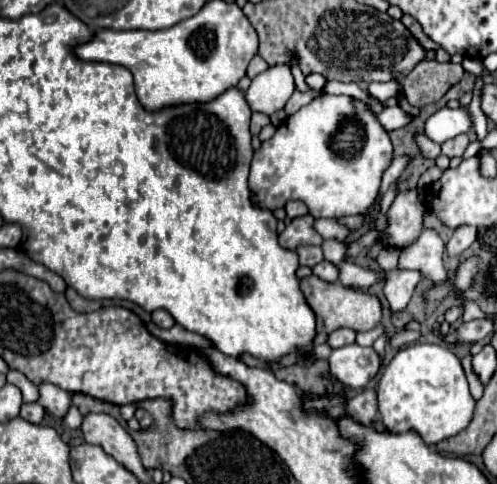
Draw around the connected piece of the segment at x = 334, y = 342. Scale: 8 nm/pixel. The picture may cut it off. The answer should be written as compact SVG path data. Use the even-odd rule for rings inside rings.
M337 329L337 331L329 333L329 337L327 337L327 345L331 349L337 349L337 347L343 347L349 343L355 343L355 331L349 331L349 329Z

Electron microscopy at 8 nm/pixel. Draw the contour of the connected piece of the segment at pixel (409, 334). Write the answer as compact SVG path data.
M406 330L400 333L394 333L390 337L390 344L393 348L398 349L403 345L410 344L411 339L415 340L421 336L420 331Z

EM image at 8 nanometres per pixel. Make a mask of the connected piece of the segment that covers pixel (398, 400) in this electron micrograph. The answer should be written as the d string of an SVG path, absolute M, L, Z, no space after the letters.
M429 343L409 345L393 357L377 385L377 403L381 421L391 433L415 431L429 447L461 433L475 409L461 361L447 347Z

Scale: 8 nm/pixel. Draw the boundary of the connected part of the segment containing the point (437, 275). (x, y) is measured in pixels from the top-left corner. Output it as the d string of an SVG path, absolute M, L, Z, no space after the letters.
M425 229L421 237L401 251L397 269L417 269L433 283L445 283L447 273L443 267L445 243L435 229Z

